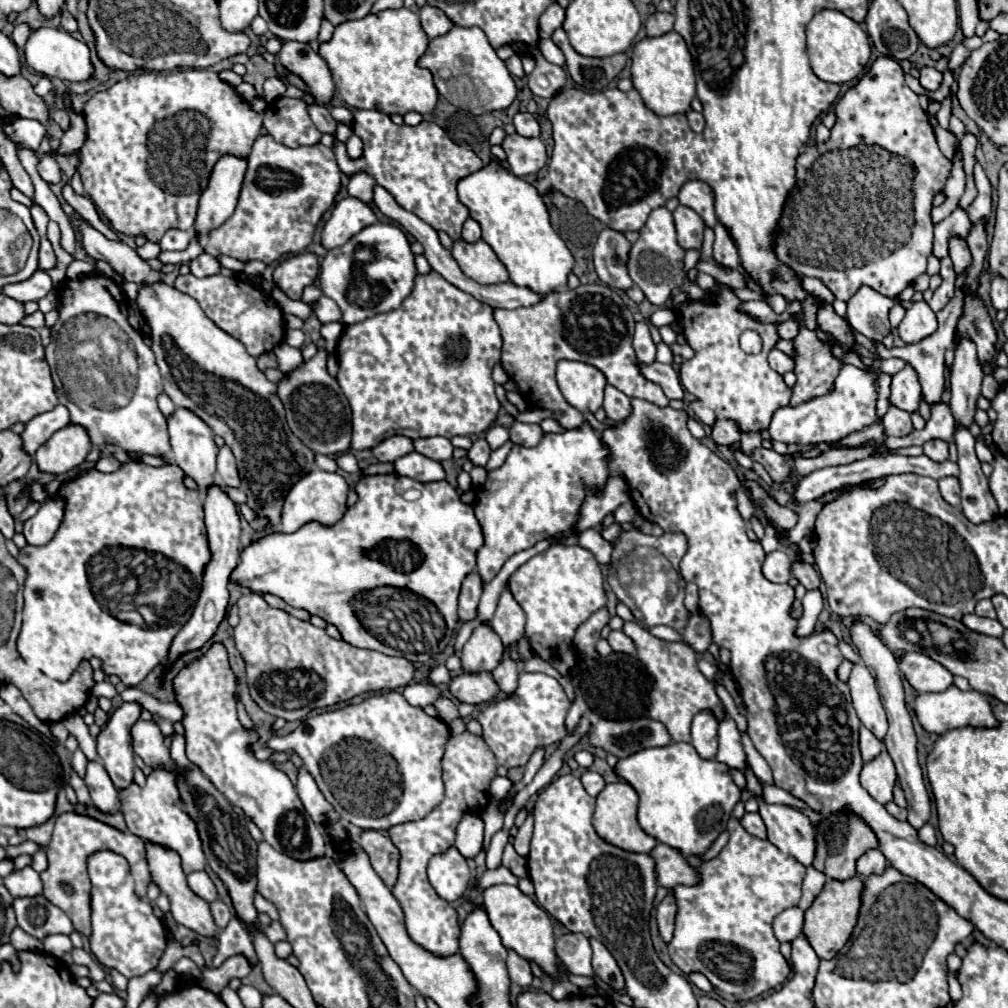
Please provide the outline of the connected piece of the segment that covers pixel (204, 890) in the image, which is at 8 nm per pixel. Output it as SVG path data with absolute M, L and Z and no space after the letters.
M206 871L190 873L190 875L188 875L188 885L190 885L190 889L192 889L198 897L202 897L202 899L208 901L208 903L212 903L212 901L218 899L216 887L214 887L214 883L212 883L212 879L208 877Z

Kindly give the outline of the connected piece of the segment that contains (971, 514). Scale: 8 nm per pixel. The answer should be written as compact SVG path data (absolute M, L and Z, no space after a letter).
M956 427L954 443L958 447L958 465L960 465L960 499L962 513L972 523L984 523L998 517L996 501L988 491L988 477L980 469L980 461L974 453L974 437L966 427Z

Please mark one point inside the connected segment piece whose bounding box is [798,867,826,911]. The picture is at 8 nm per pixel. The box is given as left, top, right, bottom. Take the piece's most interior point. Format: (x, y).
(814, 881)

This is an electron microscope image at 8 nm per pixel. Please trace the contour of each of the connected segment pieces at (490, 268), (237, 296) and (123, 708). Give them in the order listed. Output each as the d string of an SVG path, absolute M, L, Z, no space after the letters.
M456 239L450 253L462 269L462 273L474 279L476 283L490 285L508 281L508 271L504 271L504 265L500 263L500 259L496 259L492 247L488 247L488 243L482 239L478 239L476 243Z
M192 273L188 275L178 275L174 287L198 301L202 311L228 335L238 339L248 355L260 357L262 353L272 351L282 339L284 339L284 315L280 307L256 285L240 281L236 277L222 277L222 275L212 275L198 279Z
M122 703L98 735L98 757L116 787L128 787L134 771L134 751L130 727L140 719L142 705Z

